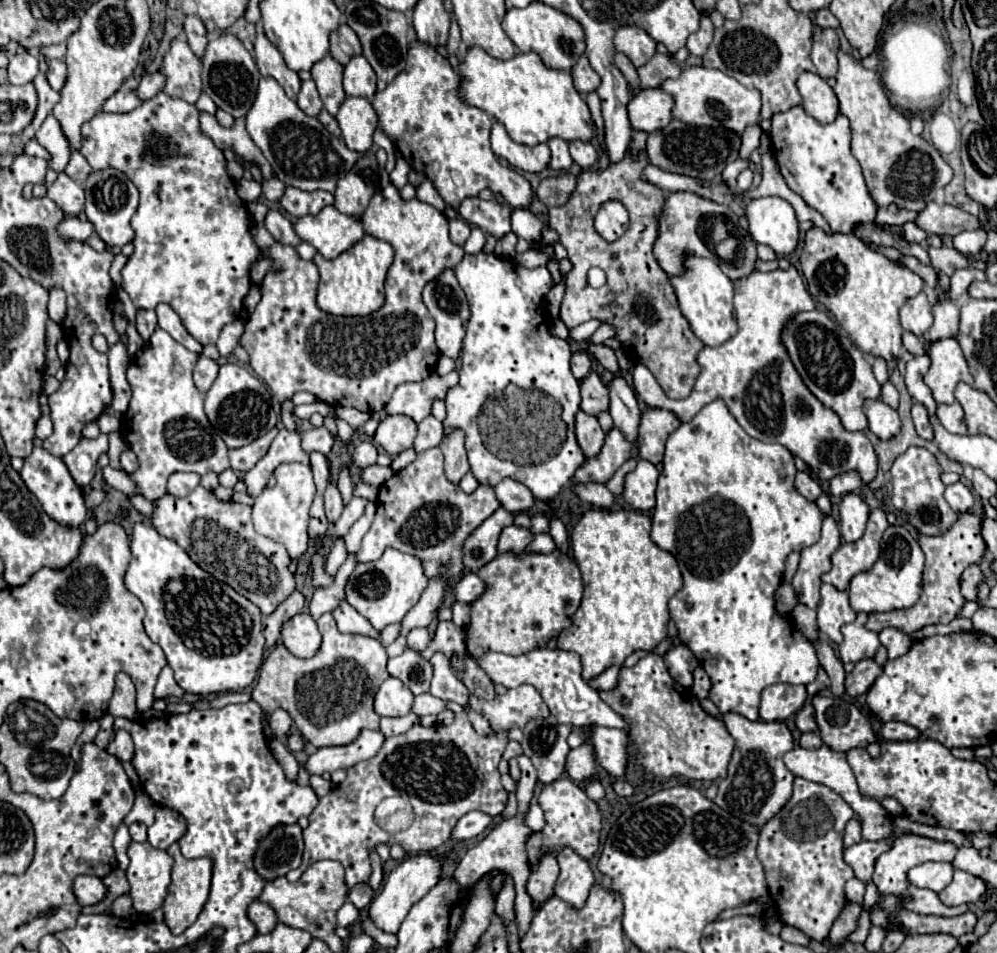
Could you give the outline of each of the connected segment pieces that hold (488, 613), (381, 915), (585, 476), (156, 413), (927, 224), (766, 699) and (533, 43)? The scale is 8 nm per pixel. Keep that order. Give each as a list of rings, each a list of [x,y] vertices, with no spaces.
[[[559,551],[551,555],[497,555],[479,569],[479,577],[489,585],[489,591],[471,603],[471,623],[467,627],[467,649],[471,657],[487,651],[519,655],[545,647],[571,625],[569,615],[577,611],[583,597],[579,567]]]
[[[415,855],[415,857],[407,857],[403,859],[397,869],[389,875],[389,879],[385,881],[385,887],[381,893],[375,895],[371,907],[369,907],[369,917],[375,923],[377,929],[385,931],[385,933],[397,933],[403,919],[407,917],[407,913],[411,911],[411,907],[429,893],[431,887],[437,885],[439,881],[439,873],[441,873],[441,859],[445,855],[439,857],[431,857],[431,855]]]
[[[613,427],[605,437],[601,453],[593,459],[587,459],[585,465],[577,469],[573,483],[607,483],[613,473],[627,461],[631,447],[633,445],[623,437],[623,433]]]
[[[155,329],[155,333],[147,341],[147,349],[143,351],[141,357],[133,359],[129,369],[127,369],[127,379],[133,391],[129,409],[127,409],[127,419],[125,419],[125,441],[127,445],[135,451],[139,459],[139,469],[131,473],[131,479],[137,485],[137,493],[145,497],[147,501],[157,501],[159,497],[165,495],[165,485],[169,475],[175,471],[195,471],[199,475],[205,475],[209,471],[213,473],[223,473],[229,469],[229,457],[227,457],[227,445],[225,441],[215,433],[213,425],[209,423],[205,411],[203,411],[203,393],[193,383],[193,367],[199,359],[199,353],[191,353],[185,349],[181,343],[177,343],[169,333],[163,329]]]
[[[929,201],[923,211],[919,211],[915,223],[927,231],[929,235],[939,235],[939,237],[953,237],[961,231],[973,231],[979,227],[977,217],[971,213],[955,207],[955,205],[937,205],[935,201]]]
[[[775,683],[763,689],[759,717],[763,721],[785,721],[789,715],[797,713],[807,699],[805,685]]]
[[[533,1],[525,9],[509,9],[503,19],[503,29],[509,35],[509,39],[519,47],[519,51],[537,53],[549,69],[569,71],[585,53],[585,33],[581,25],[573,17],[541,1]]]

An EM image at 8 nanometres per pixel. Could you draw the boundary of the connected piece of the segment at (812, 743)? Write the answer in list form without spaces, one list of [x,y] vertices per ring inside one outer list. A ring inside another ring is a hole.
[[[803,733],[799,743],[801,743],[801,747],[805,747],[805,749],[817,749],[817,747],[823,745],[819,733]]]

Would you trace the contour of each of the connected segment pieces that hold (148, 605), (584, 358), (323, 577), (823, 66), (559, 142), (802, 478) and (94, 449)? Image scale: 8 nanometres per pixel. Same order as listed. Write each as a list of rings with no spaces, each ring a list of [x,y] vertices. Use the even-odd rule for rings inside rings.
[[[137,521],[133,525],[131,555],[125,585],[143,603],[145,631],[163,649],[177,683],[195,695],[249,687],[265,651],[259,607],[197,567],[175,541],[159,535],[149,523]]]
[[[575,351],[573,359],[571,359],[571,371],[575,375],[575,379],[583,379],[587,377],[587,373],[591,373],[591,361],[589,355],[585,351]]]
[[[313,553],[311,563],[313,563],[313,585],[315,585],[315,589],[319,589],[319,587],[329,587],[329,585],[333,583],[333,577],[329,577],[329,575],[325,573],[321,553]]]
[[[823,29],[821,37],[815,41],[811,59],[817,67],[817,73],[823,79],[835,77],[837,73],[837,51],[839,51],[839,37],[835,29]]]
[[[551,137],[547,141],[549,149],[551,149],[551,161],[549,161],[549,167],[555,169],[555,171],[563,171],[563,169],[569,169],[573,165],[573,159],[569,155],[569,145],[565,139],[559,139],[559,137]]]
[[[799,471],[795,477],[795,489],[807,499],[807,501],[817,501],[817,497],[821,495],[821,487],[819,483],[805,471]]]
[[[101,433],[97,439],[83,439],[71,453],[63,457],[77,485],[85,487],[91,483],[97,469],[97,459],[103,453],[107,453],[107,435]]]

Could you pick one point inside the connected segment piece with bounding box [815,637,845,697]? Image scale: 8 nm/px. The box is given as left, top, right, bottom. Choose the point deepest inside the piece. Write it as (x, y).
(834, 667)

